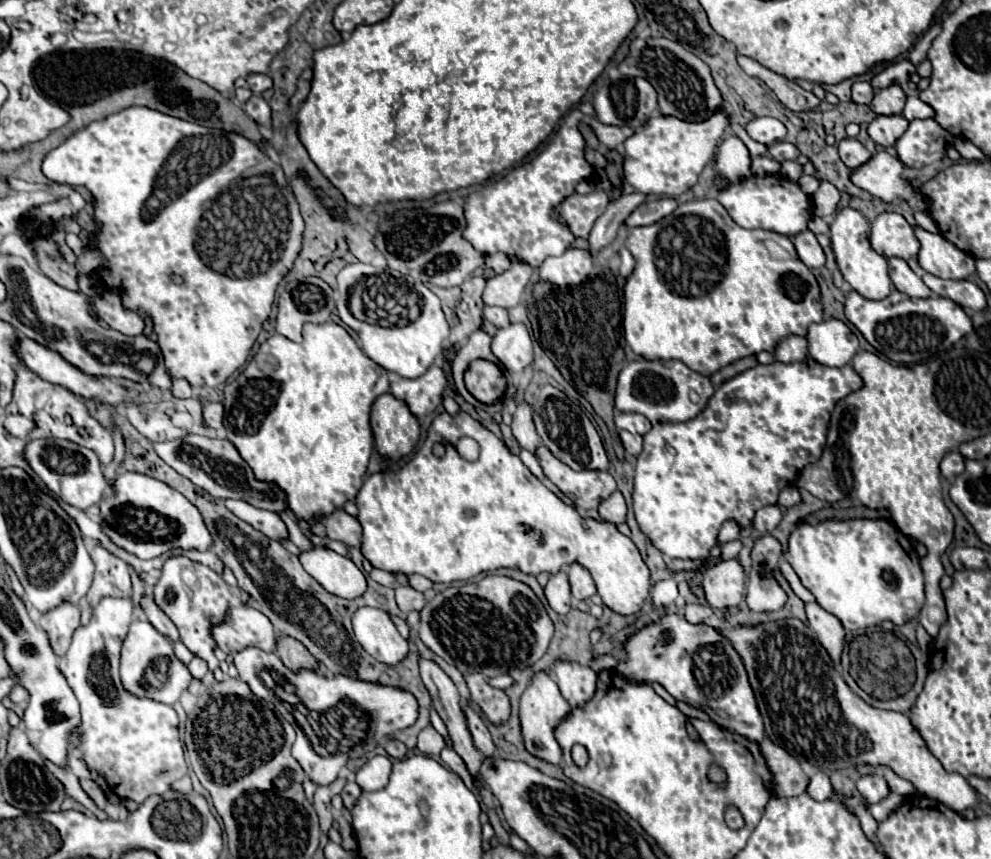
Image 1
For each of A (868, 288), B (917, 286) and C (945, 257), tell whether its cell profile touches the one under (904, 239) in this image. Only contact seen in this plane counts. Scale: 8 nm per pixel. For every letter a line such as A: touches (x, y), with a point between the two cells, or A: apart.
A: touches (872, 247)
B: touches (898, 258)
C: touches (918, 241)

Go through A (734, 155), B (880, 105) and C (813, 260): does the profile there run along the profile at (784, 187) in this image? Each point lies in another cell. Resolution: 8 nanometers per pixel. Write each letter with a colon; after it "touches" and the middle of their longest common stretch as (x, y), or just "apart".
A: touches (741, 180)
B: apart
C: touches (798, 232)

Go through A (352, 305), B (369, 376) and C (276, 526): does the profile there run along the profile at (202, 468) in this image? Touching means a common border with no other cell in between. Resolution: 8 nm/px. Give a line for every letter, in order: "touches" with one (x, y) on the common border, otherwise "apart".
A: apart
B: touches (253, 472)
C: touches (252, 504)

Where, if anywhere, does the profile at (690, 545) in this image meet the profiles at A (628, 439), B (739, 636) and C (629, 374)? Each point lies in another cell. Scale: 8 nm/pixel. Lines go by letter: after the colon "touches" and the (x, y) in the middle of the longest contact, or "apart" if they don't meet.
A: touches (641, 447)
B: apart
C: touches (686, 420)

